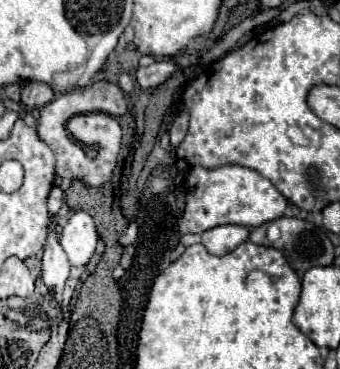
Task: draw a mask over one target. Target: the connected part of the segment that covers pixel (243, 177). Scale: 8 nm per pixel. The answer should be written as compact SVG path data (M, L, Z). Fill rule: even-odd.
M223 165L213 171L191 167L185 179L185 191L187 205L179 223L181 233L203 233L225 223L245 225L253 229L267 221L279 219L287 207L287 199L275 189L275 185L271 185L271 181L267 181L253 169L239 165Z

